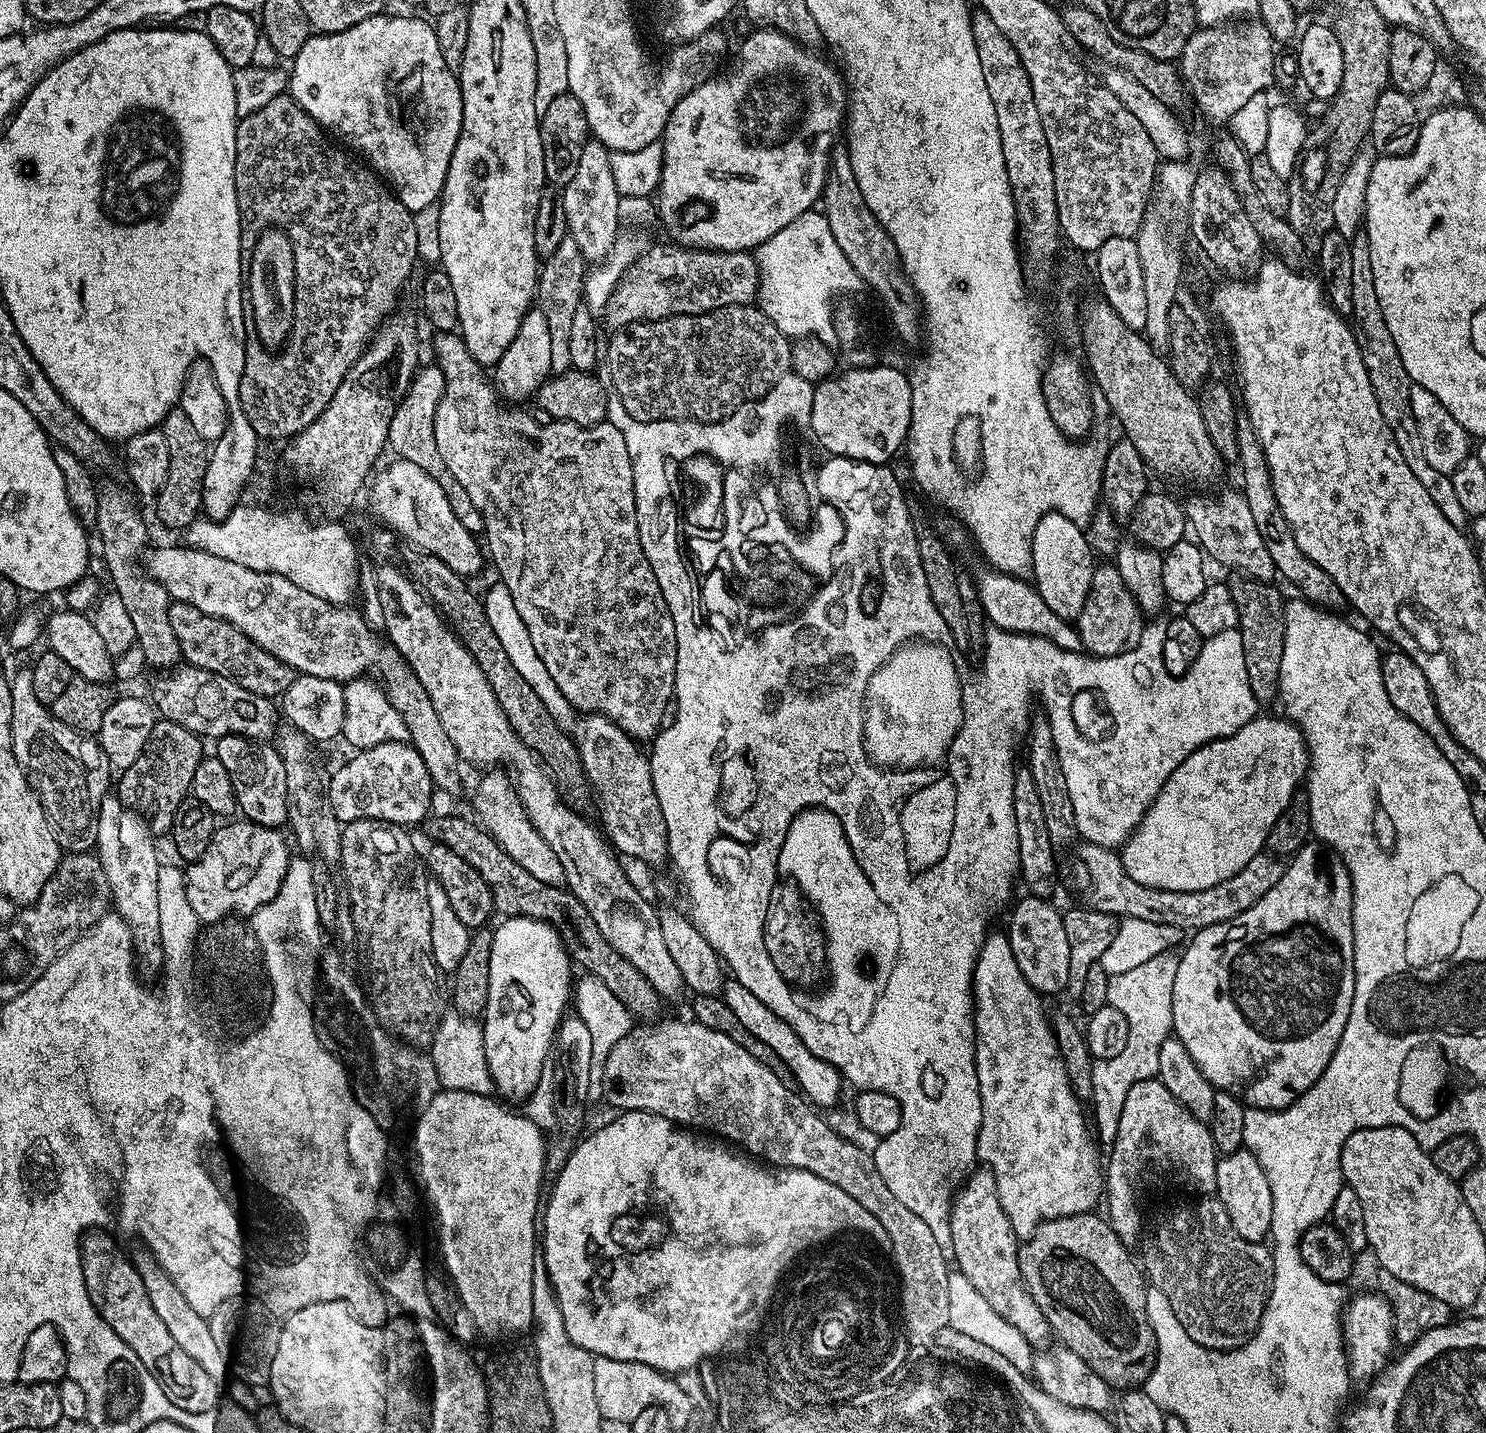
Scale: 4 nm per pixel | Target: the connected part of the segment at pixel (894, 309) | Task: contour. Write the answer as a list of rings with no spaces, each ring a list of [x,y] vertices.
[[[837,146],[832,149],[832,161],[828,163],[828,177],[826,178],[826,182],[824,183],[822,211],[824,217],[826,218],[826,222],[830,222],[830,231],[834,233],[834,238],[838,242],[838,246],[842,250],[842,254],[846,254],[846,258],[848,259],[848,261],[850,261],[850,266],[854,266],[854,270],[858,274],[861,285],[867,286],[867,284],[869,284],[869,286],[872,287],[878,295],[880,295],[880,300],[882,303],[884,303],[885,310],[888,311],[890,315],[892,315],[892,328],[897,332],[898,335],[900,335],[901,342],[904,344],[916,344],[920,340],[921,343],[922,328],[920,332],[920,323],[922,323],[924,318],[926,318],[926,312],[920,303],[920,295],[916,293],[916,287],[913,286],[912,280],[908,276],[908,271],[904,269],[904,257],[902,255],[901,245],[893,242],[891,234],[889,234],[886,229],[881,226],[881,224],[878,222],[878,218],[870,210],[870,206],[866,206],[866,198],[862,198],[862,189],[858,186],[858,178],[854,178],[854,166],[850,166],[850,154],[848,153],[847,147]]]

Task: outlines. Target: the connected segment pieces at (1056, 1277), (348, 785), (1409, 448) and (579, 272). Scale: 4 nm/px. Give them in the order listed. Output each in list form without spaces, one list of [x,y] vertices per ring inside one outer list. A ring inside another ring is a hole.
[[[1090,1211],[1043,1220],[1034,1234],[1020,1244],[1022,1278],[1030,1298],[1034,1298],[1038,1310],[1046,1314],[1051,1335],[1057,1336],[1063,1347],[1078,1354],[1078,1358],[1082,1358],[1098,1378],[1105,1380],[1109,1388],[1139,1389],[1156,1361],[1156,1339],[1146,1314],[1146,1277],[1141,1265],[1132,1261],[1129,1245],[1121,1240],[1103,1215],[1096,1215],[1095,1211]]]
[[[382,742],[357,752],[360,753],[353,760],[327,777],[328,805],[338,814],[341,825],[352,820],[385,820],[388,824],[409,826],[429,819],[434,785],[422,754],[411,742]]]
[[[1361,230],[1351,238],[1352,249],[1352,304],[1354,310],[1350,317],[1350,327],[1358,342],[1358,350],[1362,354],[1362,366],[1366,366],[1366,378],[1370,378],[1370,386],[1374,386],[1374,398],[1378,398],[1378,410],[1382,410],[1382,418],[1386,418],[1386,426],[1390,426],[1390,434],[1394,434],[1394,442],[1398,450],[1402,450],[1402,458],[1406,458],[1406,466],[1422,482],[1422,486],[1434,498],[1438,510],[1446,514],[1454,526],[1463,529],[1469,523],[1466,510],[1454,495],[1451,476],[1442,474],[1442,470],[1434,470],[1422,446],[1422,434],[1418,434],[1418,422],[1414,422],[1414,410],[1410,410],[1410,390],[1412,379],[1406,374],[1406,366],[1402,366],[1402,357],[1398,354],[1398,346],[1390,334],[1390,326],[1386,326],[1386,314],[1382,314],[1382,302],[1378,302],[1378,290],[1374,290],[1374,266],[1370,266],[1370,242],[1367,231]]]
[[[564,236],[550,258],[546,258],[540,265],[540,278],[536,286],[538,307],[546,316],[547,325],[550,326],[551,335],[551,361],[552,372],[559,374],[572,368],[569,351],[570,329],[573,325],[574,314],[582,304],[584,296],[584,278],[586,275],[586,261],[579,250],[574,238]]]

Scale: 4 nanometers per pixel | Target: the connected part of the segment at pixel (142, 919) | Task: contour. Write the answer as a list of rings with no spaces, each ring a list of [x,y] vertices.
[[[109,794],[102,798],[96,819],[94,854],[100,859],[102,870],[106,870],[108,890],[112,893],[111,907],[114,909],[115,915],[130,930],[135,955],[139,959],[141,956],[150,967],[159,969],[163,959],[163,949],[160,947],[160,923],[158,922],[158,870],[162,860],[161,857],[156,857],[156,844],[152,840],[155,840],[154,834],[149,831],[148,824],[134,809],[124,805],[119,796]]]

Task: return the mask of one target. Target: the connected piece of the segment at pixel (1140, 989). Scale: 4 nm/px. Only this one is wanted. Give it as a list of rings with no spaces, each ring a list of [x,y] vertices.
[[[1171,950],[1147,959],[1134,970],[1108,977],[1108,1004],[1122,1010],[1128,1037],[1122,1054],[1114,1054],[1114,1058],[1109,1060],[1095,1061],[1092,1066],[1090,1116],[1094,1121],[1095,1135],[1101,1141],[1111,1142],[1116,1139],[1122,1105],[1126,1103],[1126,1094],[1130,1094],[1130,1086],[1134,1086],[1134,1082],[1158,1077],[1158,1049],[1162,1042],[1173,1035],[1174,977],[1178,974],[1179,961],[1179,955]]]

